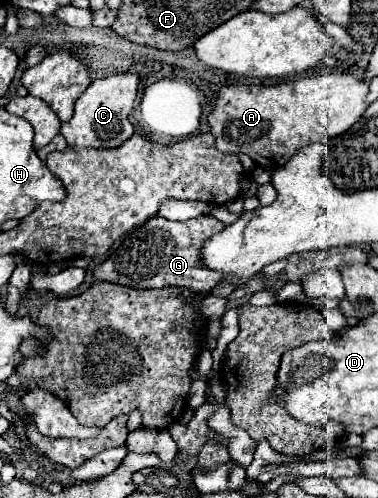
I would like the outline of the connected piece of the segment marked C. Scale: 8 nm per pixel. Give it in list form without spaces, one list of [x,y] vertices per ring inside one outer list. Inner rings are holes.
[[[113,74],[107,78],[99,78],[91,82],[91,86],[77,98],[75,114],[69,122],[61,124],[61,134],[67,138],[73,150],[79,148],[115,148],[121,146],[133,134],[133,124],[129,116],[133,112],[133,104],[137,98],[141,76],[139,74]]]

